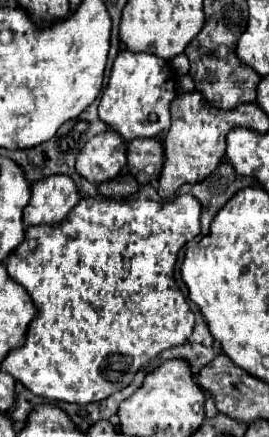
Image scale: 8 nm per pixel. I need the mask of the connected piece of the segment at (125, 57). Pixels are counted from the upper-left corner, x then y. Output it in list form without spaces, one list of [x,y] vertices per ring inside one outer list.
[[[120,51],[106,91],[98,105],[98,117],[126,143],[140,137],[158,137],[170,127],[170,103],[176,97],[176,77],[170,61],[162,61],[150,53]]]

